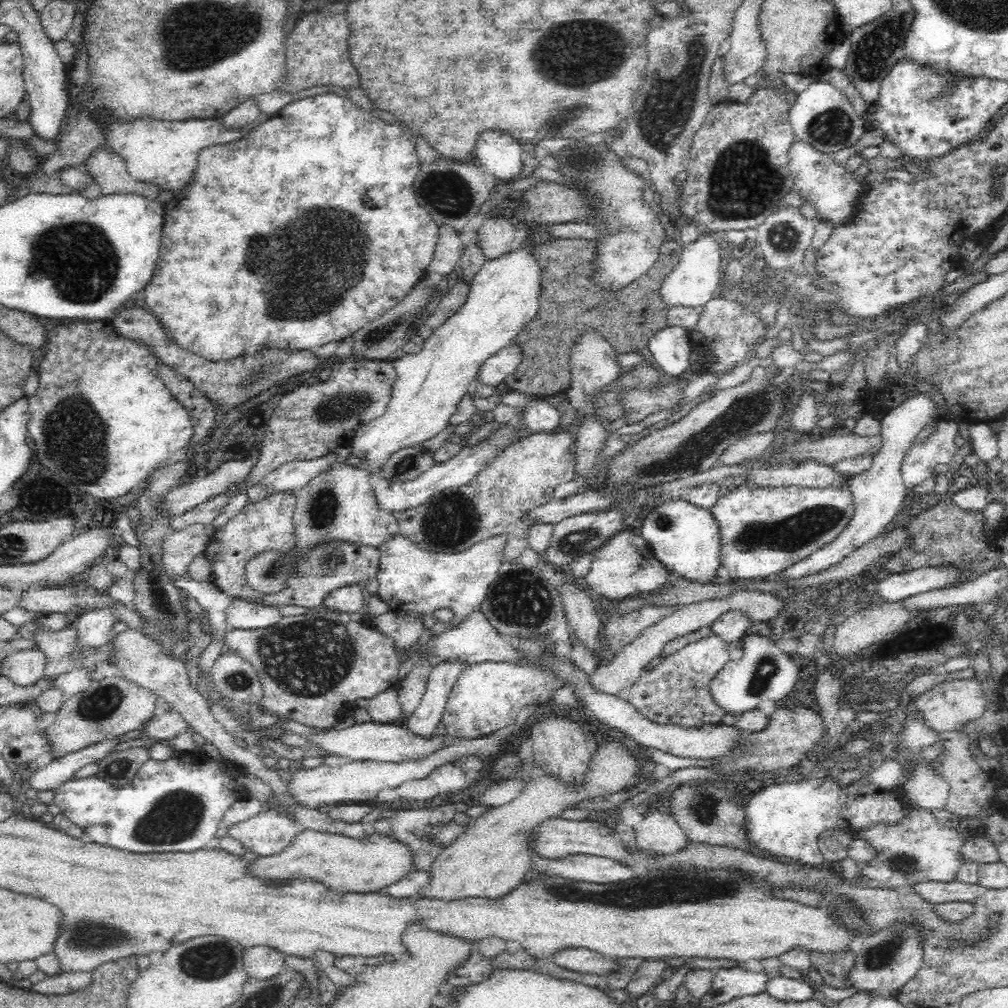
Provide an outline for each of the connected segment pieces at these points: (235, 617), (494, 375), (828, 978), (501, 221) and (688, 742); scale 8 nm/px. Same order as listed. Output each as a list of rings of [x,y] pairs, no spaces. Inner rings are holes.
[[[236,599],[228,604],[224,617],[230,629],[250,631],[277,624],[282,616],[276,608]]]
[[[516,347],[501,348],[494,356],[482,362],[476,381],[484,386],[498,386],[500,382],[516,370],[520,353]]]
[[[854,951],[841,953],[820,953],[811,952],[809,954],[814,968],[821,974],[823,982],[832,988],[850,988],[855,986],[851,979],[855,964],[856,953]]]
[[[503,217],[486,218],[479,228],[479,245],[486,260],[494,260],[516,250],[516,242],[520,235]]]
[[[573,663],[565,664],[562,675],[570,677],[570,681],[576,686],[576,690],[580,691],[581,698],[587,702],[589,713],[595,715],[602,723],[607,724],[609,727],[618,728],[618,730],[626,733],[638,745],[643,747],[652,747],[652,749],[682,758],[712,759],[726,753],[731,748],[730,744],[732,744],[734,736],[740,733],[734,729],[734,726],[724,724],[718,726],[704,725],[698,730],[682,729],[672,725],[652,725],[652,723],[646,722],[646,719],[642,719],[642,716],[638,715],[636,709],[633,709],[628,704],[628,701],[606,694],[591,694],[589,688],[587,688],[588,677],[580,673],[579,668],[576,668]]]

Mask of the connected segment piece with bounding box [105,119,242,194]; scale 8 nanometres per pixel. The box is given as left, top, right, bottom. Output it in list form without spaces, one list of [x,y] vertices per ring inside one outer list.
[[[142,119],[133,123],[114,123],[112,128],[108,130],[107,142],[105,144],[110,145],[112,151],[126,162],[128,172],[136,180],[153,182],[159,186],[161,191],[177,194],[183,191],[186,185],[190,184],[190,181],[193,180],[198,158],[202,156],[202,151],[206,151],[208,148],[214,148],[214,146],[232,144],[234,140],[240,139],[242,139],[242,130],[227,130],[220,123],[220,119],[192,119],[173,123],[165,120]]]

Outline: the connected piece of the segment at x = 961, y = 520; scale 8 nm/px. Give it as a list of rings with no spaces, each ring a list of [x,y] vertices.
[[[950,497],[949,500],[941,501],[926,509],[907,524],[907,529],[913,536],[912,546],[893,554],[888,561],[883,562],[883,567],[887,568],[889,573],[908,572],[908,570],[924,566],[962,564],[962,562],[968,562],[968,560],[974,560],[974,558],[977,558],[977,560],[984,560],[985,558],[985,561],[980,561],[975,566],[973,573],[965,578],[966,581],[974,579],[979,574],[990,571],[994,566],[1001,565],[1000,559],[998,559],[994,550],[991,550],[991,540],[996,530],[990,533],[990,536],[983,536],[981,534],[982,527],[982,512],[962,510]]]

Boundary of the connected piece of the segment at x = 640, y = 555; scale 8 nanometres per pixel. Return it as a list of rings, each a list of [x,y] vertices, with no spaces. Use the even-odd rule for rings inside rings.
[[[622,530],[611,536],[594,552],[590,568],[582,578],[586,589],[609,605],[617,599],[655,593],[661,587],[670,584],[666,580],[668,574],[662,563],[654,558],[648,543],[641,536]]]

